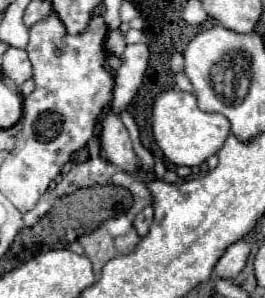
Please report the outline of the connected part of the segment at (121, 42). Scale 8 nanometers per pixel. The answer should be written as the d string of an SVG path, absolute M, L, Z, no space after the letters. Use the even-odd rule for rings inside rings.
M111 30L111 32L107 34L107 42L105 42L107 54L109 54L109 56L121 56L123 46L125 46L125 38L123 38L117 30Z

